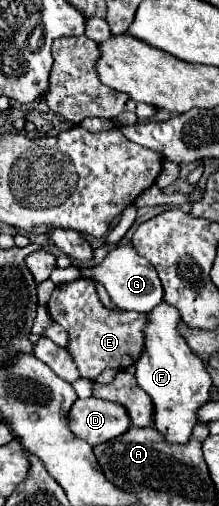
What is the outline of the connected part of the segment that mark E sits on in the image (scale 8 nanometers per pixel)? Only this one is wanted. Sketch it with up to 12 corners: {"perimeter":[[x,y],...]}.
{"perimeter":[[88,278],[56,286],[48,308],[70,334],[82,378],[124,370],[146,314],[104,308]]}

